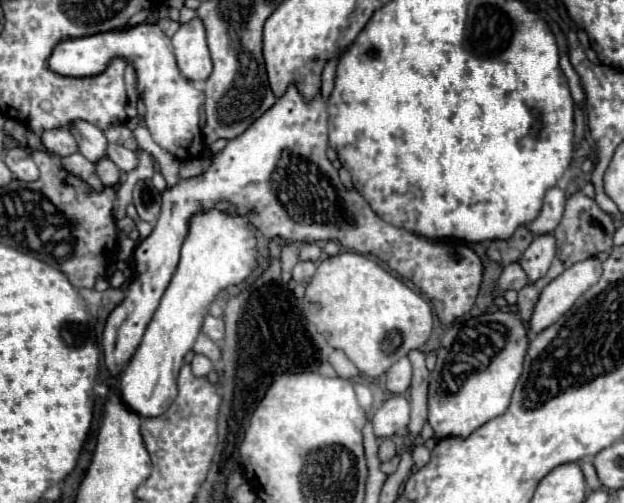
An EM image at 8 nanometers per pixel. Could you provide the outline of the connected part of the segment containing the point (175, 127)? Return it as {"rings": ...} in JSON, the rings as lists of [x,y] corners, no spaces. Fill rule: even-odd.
{"rings":[[[138,24],[124,30],[112,30],[82,38],[68,38],[56,46],[48,66],[62,76],[94,76],[103,72],[112,58],[124,58],[136,68],[138,92],[144,100],[145,125],[156,144],[174,154],[178,160],[200,156],[204,140],[200,132],[200,106],[204,92],[196,90],[178,70],[170,38],[156,24]]]}

